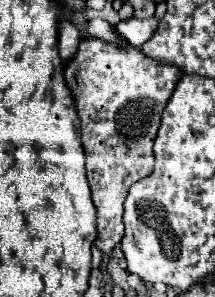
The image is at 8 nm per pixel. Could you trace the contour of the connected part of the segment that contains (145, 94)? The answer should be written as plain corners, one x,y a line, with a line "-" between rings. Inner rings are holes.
83,38
77,56
65,66
65,80
73,92
81,118
81,142
87,156
87,182
97,208
95,246
109,254
123,238
123,202
129,188
153,172
153,140
161,112
179,80
179,68
147,58
139,48
119,48
99,38
-
123,114
145,114
135,132
121,128

